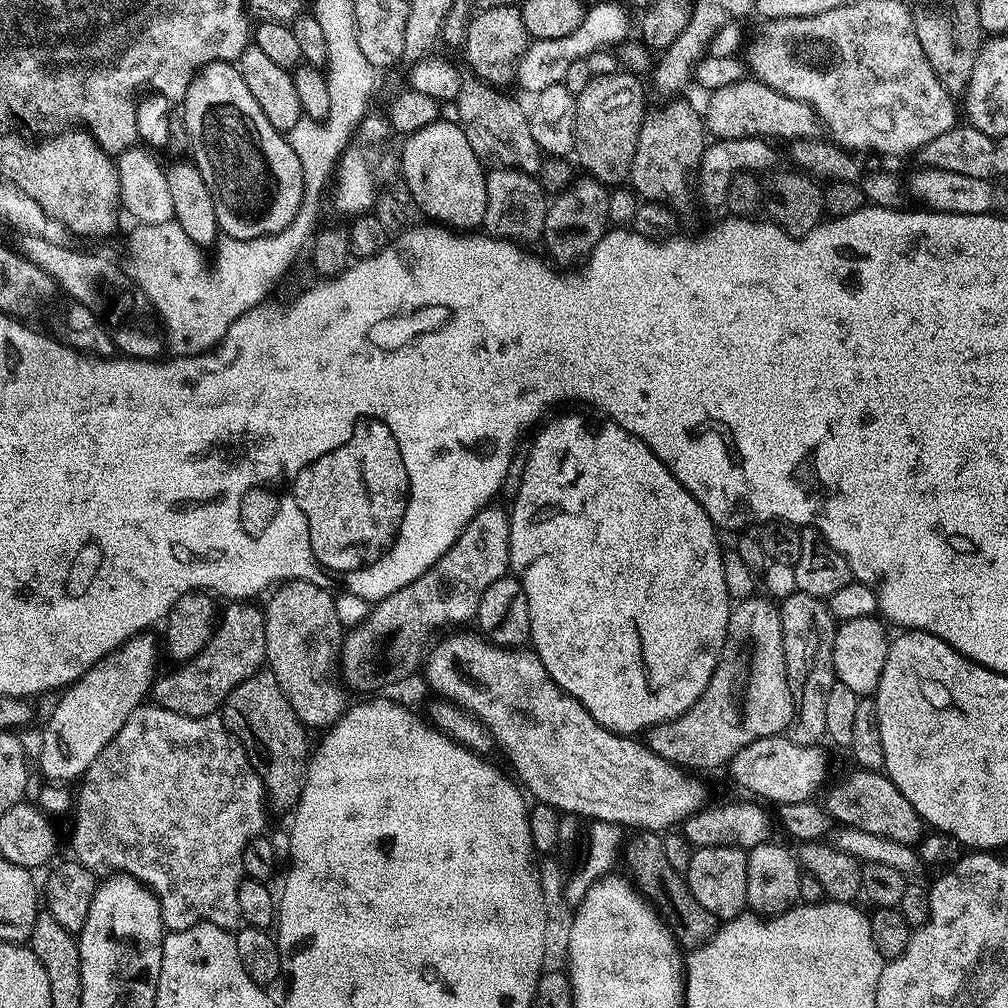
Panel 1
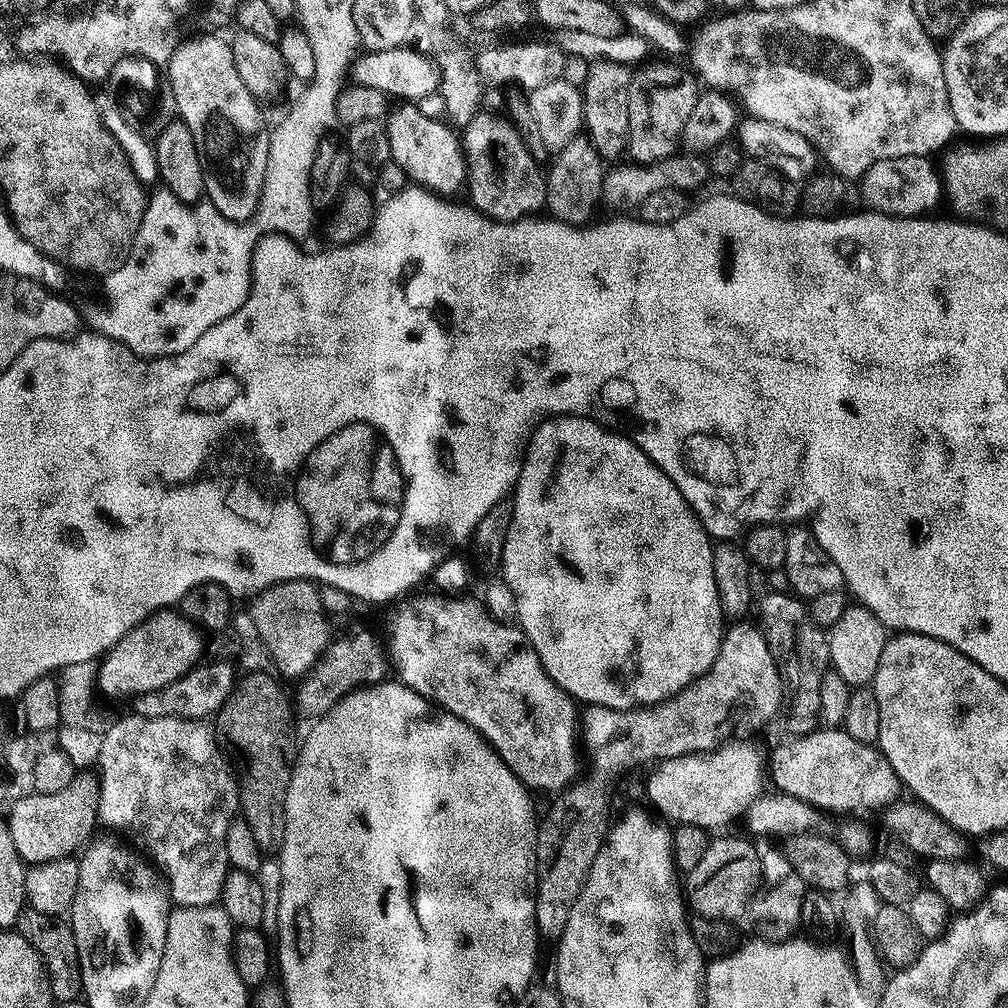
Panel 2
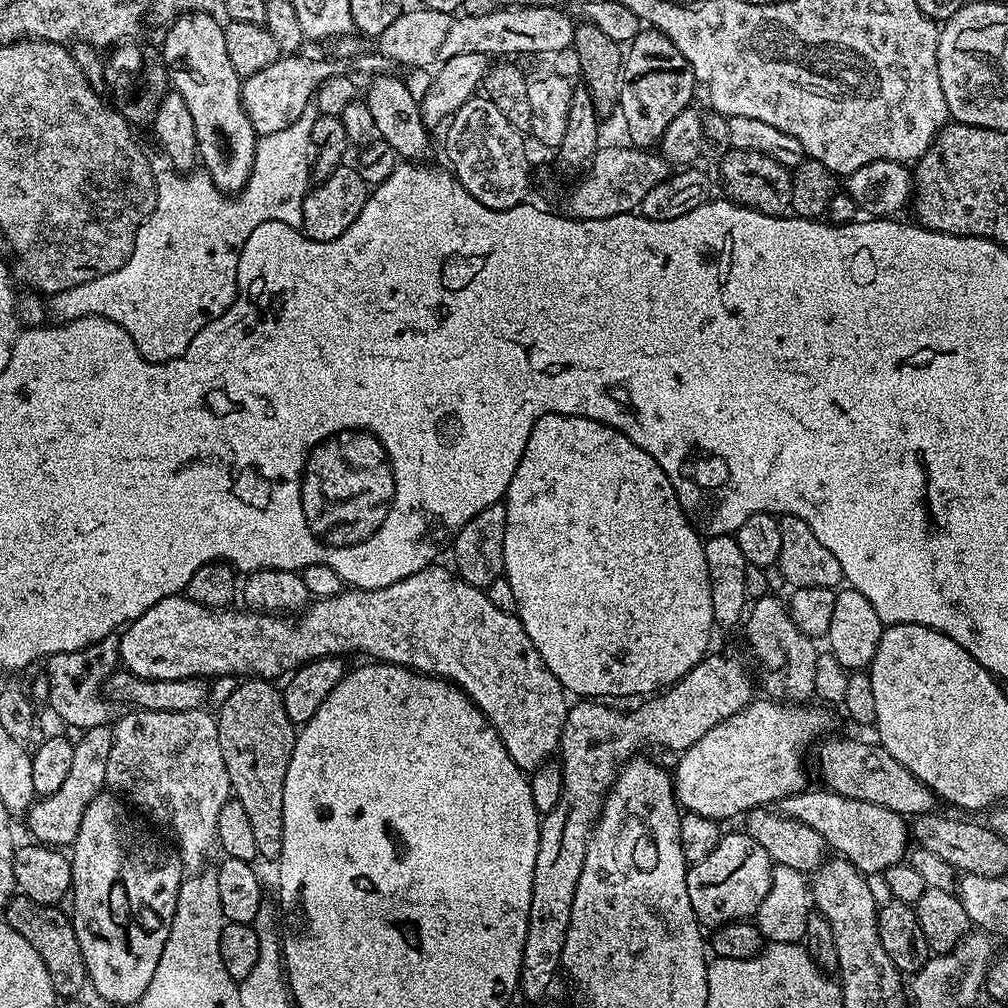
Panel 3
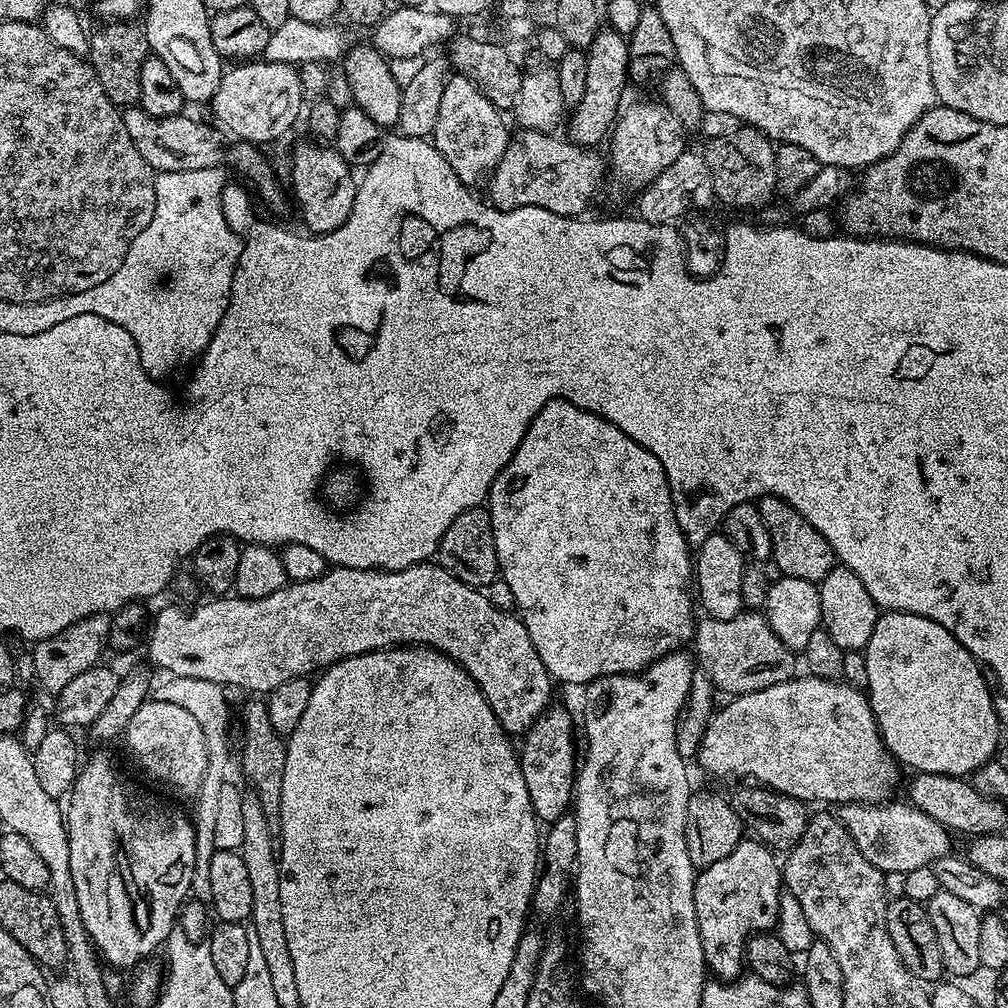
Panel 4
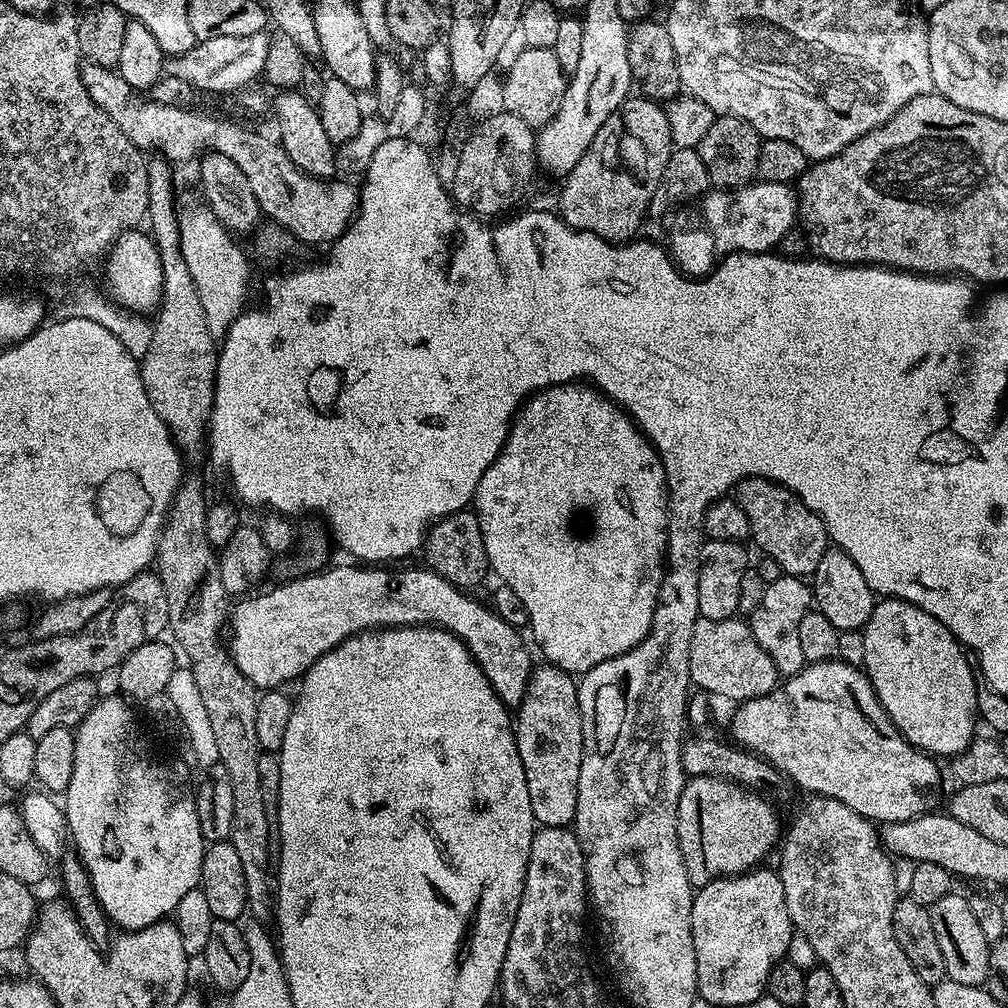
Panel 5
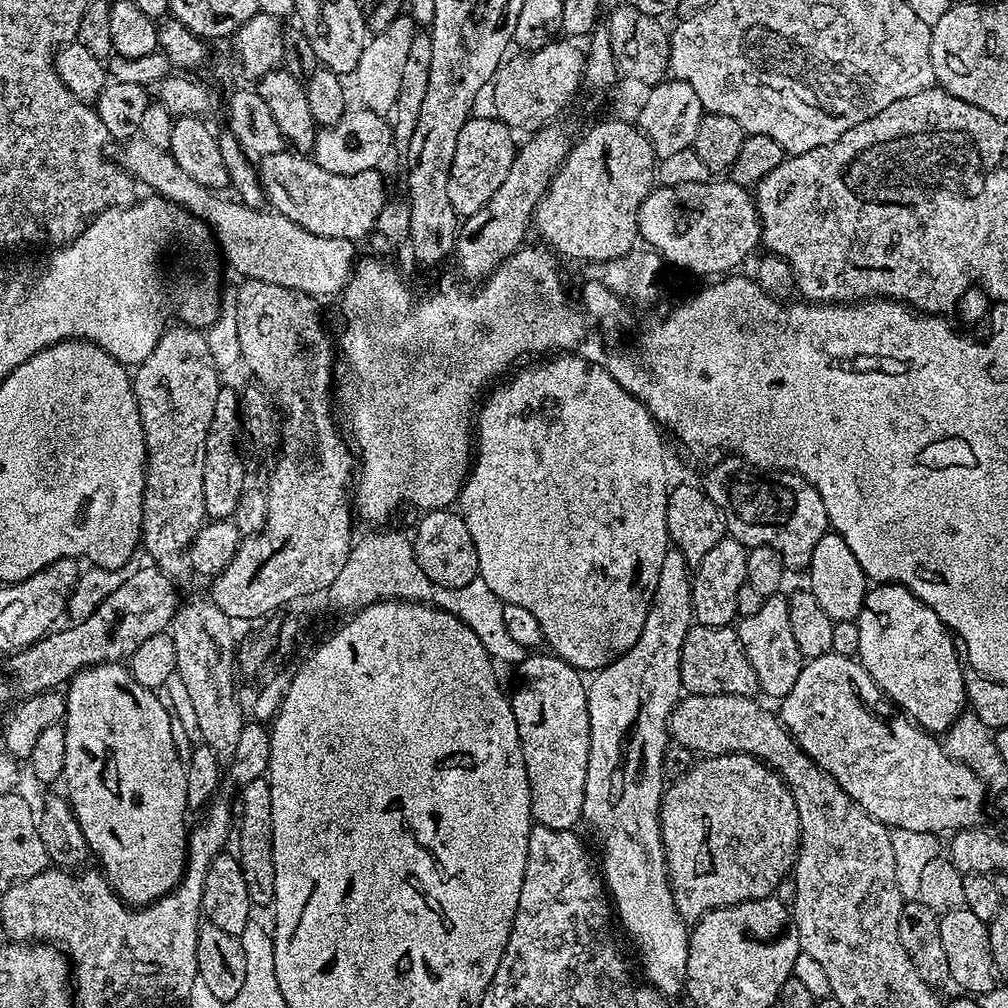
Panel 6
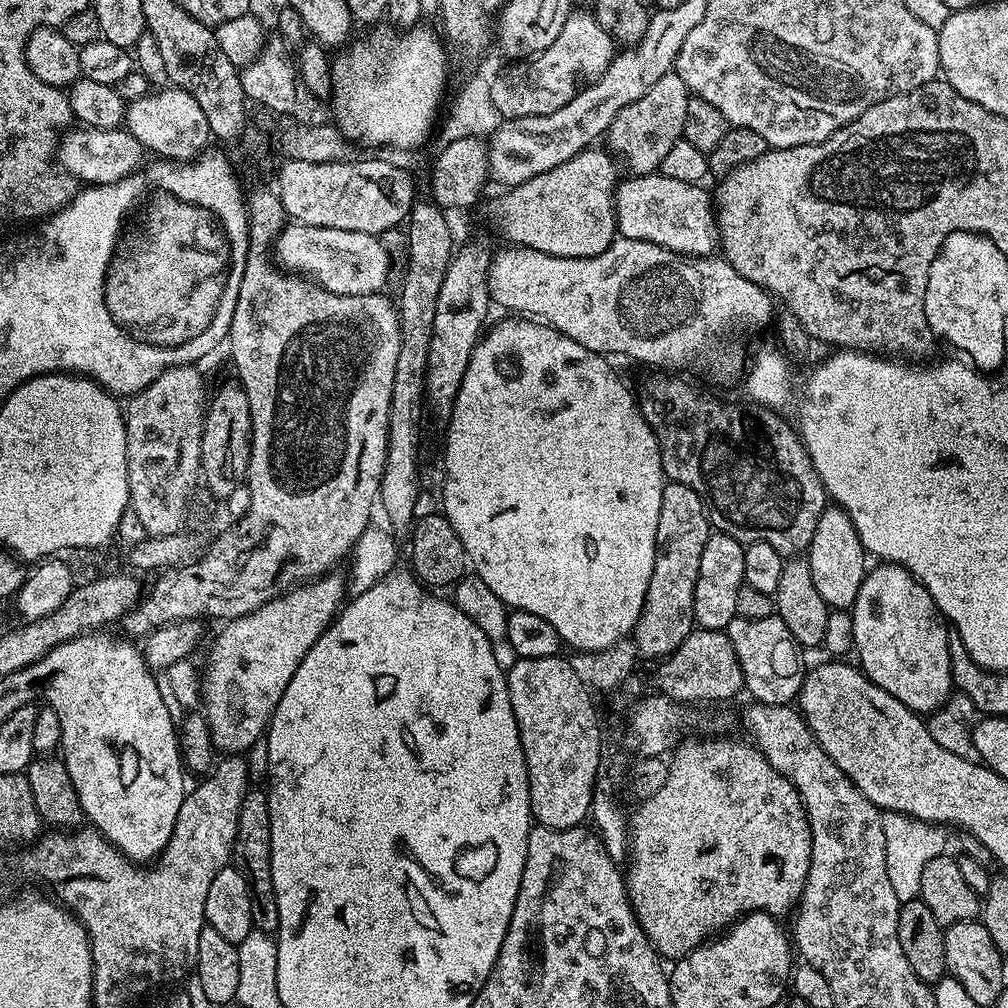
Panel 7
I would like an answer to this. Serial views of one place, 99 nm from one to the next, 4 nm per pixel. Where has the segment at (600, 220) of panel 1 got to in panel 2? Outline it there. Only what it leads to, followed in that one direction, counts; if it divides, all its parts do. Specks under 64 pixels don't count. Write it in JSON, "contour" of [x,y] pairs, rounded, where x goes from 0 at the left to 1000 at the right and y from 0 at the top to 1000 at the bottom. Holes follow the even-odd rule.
{"contour":[[[582,134],[569,136],[556,151],[547,156],[542,167],[542,210],[549,218],[560,222],[582,224],[588,221],[591,205],[599,197],[598,183],[601,161],[595,156]]]}

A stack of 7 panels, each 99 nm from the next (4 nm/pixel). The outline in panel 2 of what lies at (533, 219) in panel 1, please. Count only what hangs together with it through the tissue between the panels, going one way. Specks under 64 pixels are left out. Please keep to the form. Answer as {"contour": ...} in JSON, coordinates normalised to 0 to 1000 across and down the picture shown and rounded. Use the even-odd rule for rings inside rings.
{"contour":[[[477,109],[473,115],[458,127],[458,142],[460,145],[460,160],[464,162],[464,177],[462,188],[468,192],[467,205],[485,214],[487,218],[496,218],[499,222],[509,222],[511,218],[528,216],[532,210],[541,205],[542,175],[537,164],[526,153],[526,149],[519,144],[511,126],[503,118],[495,119],[487,115],[483,109]]]}

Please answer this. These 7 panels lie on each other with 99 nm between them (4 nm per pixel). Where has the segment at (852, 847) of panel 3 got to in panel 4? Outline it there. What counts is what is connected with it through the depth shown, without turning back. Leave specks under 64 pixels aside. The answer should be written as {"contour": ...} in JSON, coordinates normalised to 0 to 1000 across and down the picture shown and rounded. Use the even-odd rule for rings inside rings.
{"contour":[[[904,796],[889,798],[835,798],[831,802],[831,813],[837,822],[847,831],[847,839],[866,857],[872,865],[891,864],[895,866],[925,859],[929,853],[945,844],[942,826],[923,808],[915,808]]]}

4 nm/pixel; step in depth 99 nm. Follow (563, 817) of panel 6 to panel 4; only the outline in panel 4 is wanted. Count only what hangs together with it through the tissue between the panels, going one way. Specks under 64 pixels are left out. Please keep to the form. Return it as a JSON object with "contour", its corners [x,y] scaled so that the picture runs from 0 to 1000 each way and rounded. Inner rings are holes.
{"contour":[[[546,700],[529,716],[528,721],[519,727],[520,739],[514,742],[518,772],[522,772],[522,785],[526,788],[526,800],[530,800],[530,808],[536,815],[547,815],[564,809],[571,784],[573,730],[567,727],[566,708],[560,702],[552,701]]]}

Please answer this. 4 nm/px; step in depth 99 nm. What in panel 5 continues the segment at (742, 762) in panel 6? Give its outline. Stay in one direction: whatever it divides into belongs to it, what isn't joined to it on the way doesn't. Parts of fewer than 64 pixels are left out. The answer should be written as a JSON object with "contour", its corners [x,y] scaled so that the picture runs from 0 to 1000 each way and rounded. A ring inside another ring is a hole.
{"contour":[[[688,770],[680,777],[673,792],[671,822],[673,839],[688,882],[693,883],[705,873],[744,865],[761,854],[758,852],[765,847],[766,840],[768,845],[776,829],[776,817],[774,821],[774,813],[766,802],[769,801],[757,790],[724,774]]]}

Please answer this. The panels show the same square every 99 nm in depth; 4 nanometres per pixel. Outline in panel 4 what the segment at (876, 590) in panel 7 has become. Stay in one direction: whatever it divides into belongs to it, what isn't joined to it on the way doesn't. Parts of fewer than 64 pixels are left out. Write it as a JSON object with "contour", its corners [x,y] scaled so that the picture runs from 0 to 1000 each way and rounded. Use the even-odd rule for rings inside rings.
{"contour":[[[878,606],[870,610],[867,629],[863,629],[863,637],[855,646],[861,674],[859,689],[873,722],[873,730],[886,754],[898,763],[905,762],[906,767],[960,772],[989,749],[994,723],[986,704],[986,687],[976,676],[977,664],[952,640],[950,633],[938,625],[938,621],[921,611]]]}

